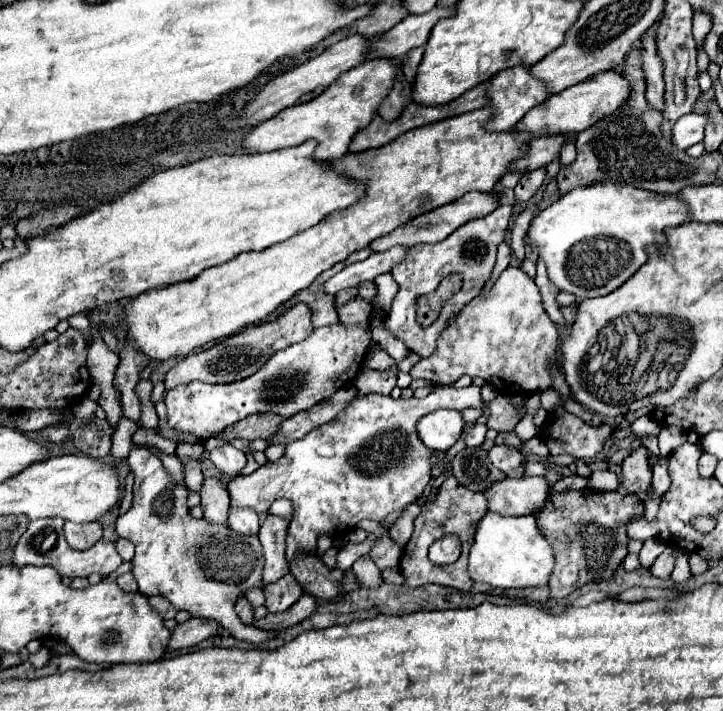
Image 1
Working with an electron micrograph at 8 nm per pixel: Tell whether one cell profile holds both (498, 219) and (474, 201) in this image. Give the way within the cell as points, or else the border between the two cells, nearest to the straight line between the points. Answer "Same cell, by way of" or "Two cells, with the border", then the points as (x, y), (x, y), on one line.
Two cells, with the border (438, 242), (445, 240), (447, 236), (450, 236), (465, 222), (488, 216), (498, 206)

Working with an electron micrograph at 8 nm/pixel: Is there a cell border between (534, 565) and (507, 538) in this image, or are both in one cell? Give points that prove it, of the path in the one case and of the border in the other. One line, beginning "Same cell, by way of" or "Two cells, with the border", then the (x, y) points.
Same cell, by way of (530, 565)

